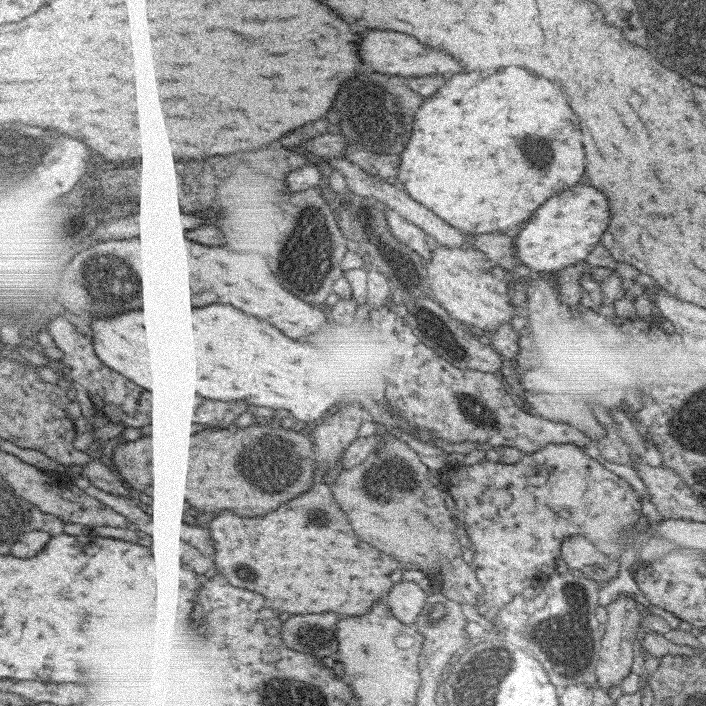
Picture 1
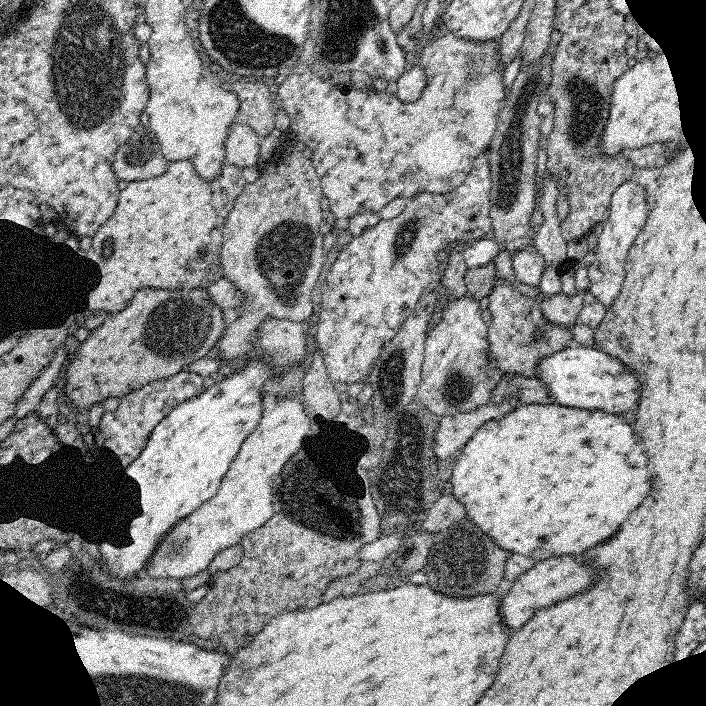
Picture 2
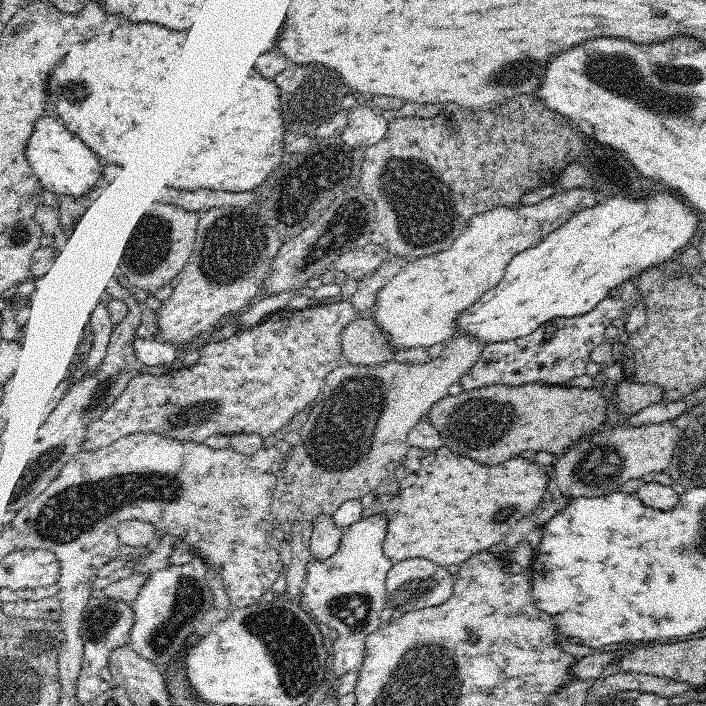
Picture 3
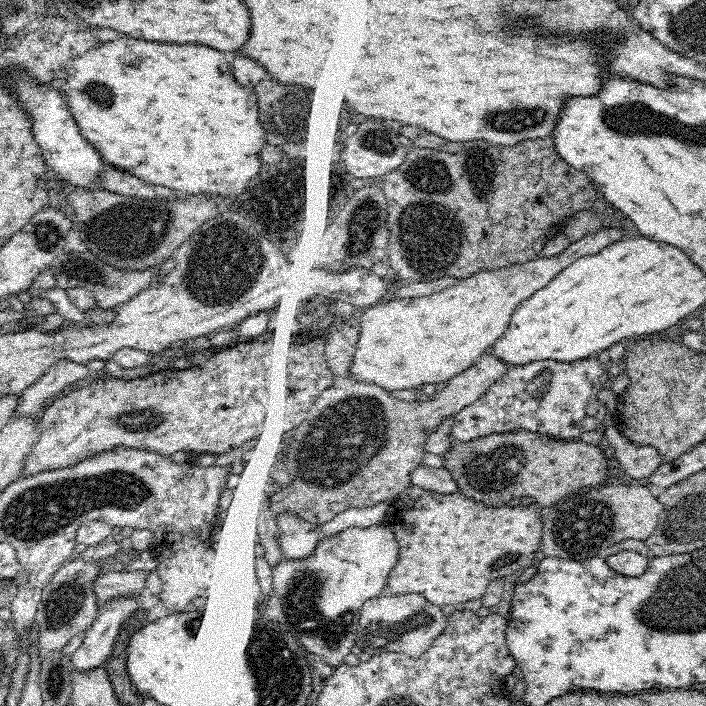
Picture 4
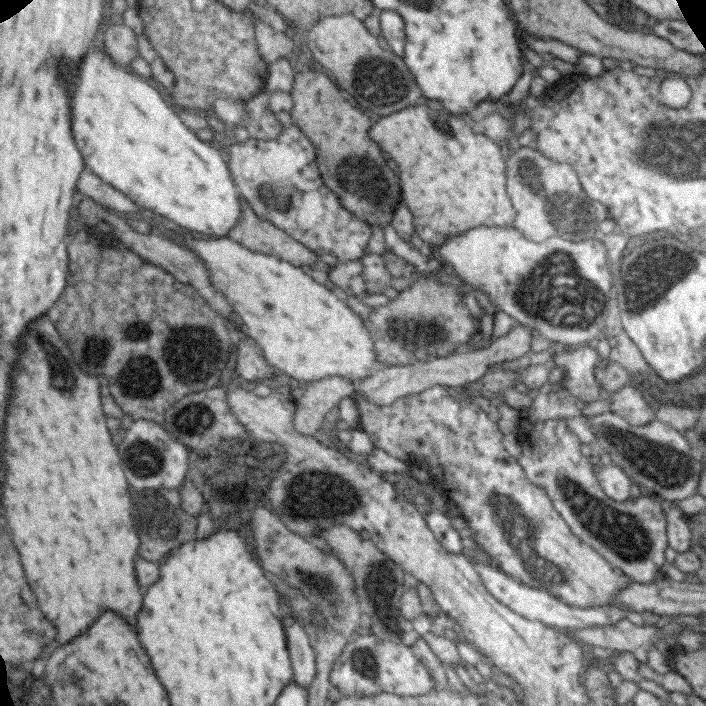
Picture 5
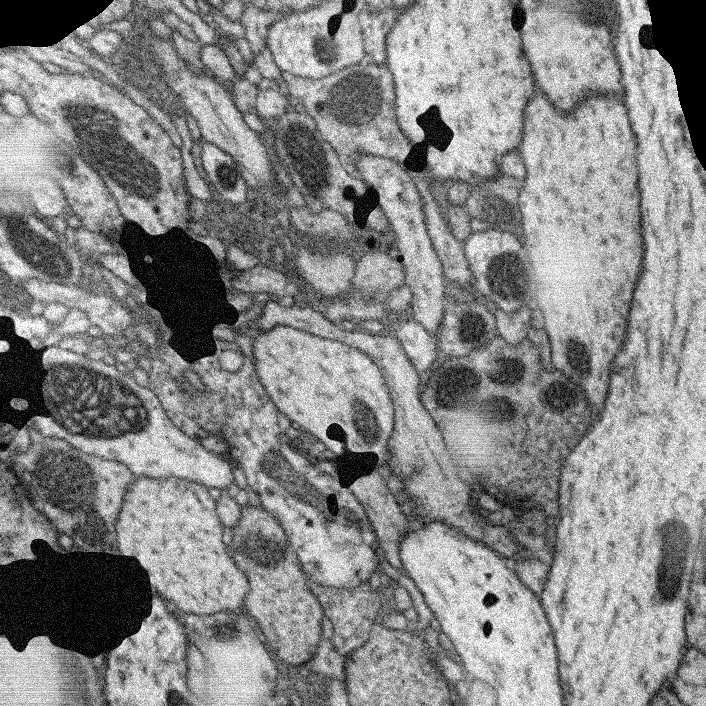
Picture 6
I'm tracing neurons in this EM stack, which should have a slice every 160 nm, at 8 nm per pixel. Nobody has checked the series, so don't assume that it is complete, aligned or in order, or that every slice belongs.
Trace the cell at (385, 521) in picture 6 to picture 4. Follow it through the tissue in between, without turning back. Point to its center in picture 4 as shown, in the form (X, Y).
(357, 452)

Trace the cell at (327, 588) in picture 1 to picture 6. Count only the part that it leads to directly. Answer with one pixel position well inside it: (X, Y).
(168, 533)

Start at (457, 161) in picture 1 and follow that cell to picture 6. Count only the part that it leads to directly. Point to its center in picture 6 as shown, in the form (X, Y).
(461, 81)

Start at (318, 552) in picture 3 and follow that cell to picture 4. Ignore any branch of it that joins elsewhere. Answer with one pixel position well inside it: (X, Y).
(299, 537)

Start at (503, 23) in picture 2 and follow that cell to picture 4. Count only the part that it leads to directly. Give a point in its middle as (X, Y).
(0, 559)

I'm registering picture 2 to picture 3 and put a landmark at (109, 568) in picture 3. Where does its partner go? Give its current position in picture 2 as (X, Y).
(419, 38)

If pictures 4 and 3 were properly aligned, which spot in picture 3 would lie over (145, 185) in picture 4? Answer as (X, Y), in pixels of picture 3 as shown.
(115, 168)

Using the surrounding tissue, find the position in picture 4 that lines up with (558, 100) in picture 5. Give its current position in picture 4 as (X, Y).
(476, 676)

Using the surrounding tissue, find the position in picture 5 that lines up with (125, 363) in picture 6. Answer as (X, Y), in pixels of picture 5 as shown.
(515, 336)

